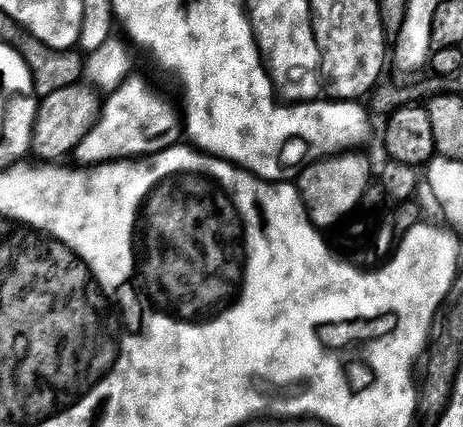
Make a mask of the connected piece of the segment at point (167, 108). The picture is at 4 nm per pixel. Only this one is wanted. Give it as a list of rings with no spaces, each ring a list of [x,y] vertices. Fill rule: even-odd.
[[[136,75],[127,77],[125,81],[110,94],[111,97],[102,106],[98,116],[97,127],[91,129],[89,139],[80,142],[77,153],[83,157],[91,157],[94,153],[99,153],[98,160],[103,163],[110,163],[120,159],[143,159],[154,154],[155,149],[162,141],[167,141],[175,133],[175,128],[180,128],[181,117],[175,114],[175,109],[159,93],[151,90],[151,85],[147,81],[142,81]]]

